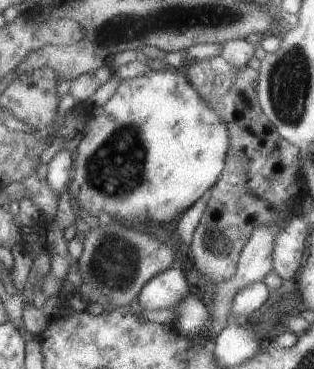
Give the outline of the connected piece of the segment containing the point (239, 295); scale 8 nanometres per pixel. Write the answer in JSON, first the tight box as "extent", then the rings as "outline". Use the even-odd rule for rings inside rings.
{"extent":[231,279,270,320],"outline":[[[264,279],[247,284],[234,295],[231,315],[235,320],[243,320],[255,310],[263,309],[270,302],[270,292]]]}

